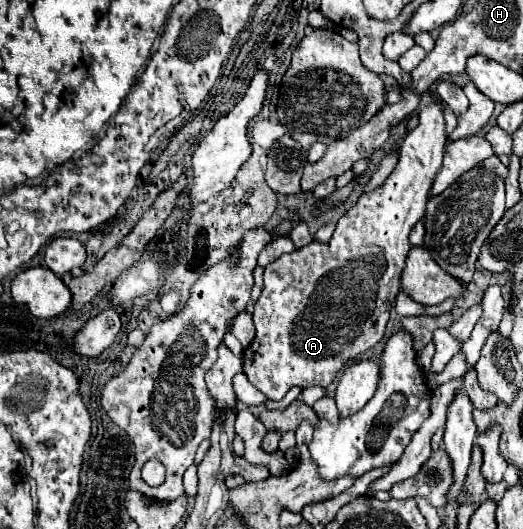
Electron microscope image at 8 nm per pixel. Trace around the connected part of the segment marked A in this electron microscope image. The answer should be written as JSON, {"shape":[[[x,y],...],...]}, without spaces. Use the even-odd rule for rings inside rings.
{"shape":[[[433,100],[419,112],[419,126],[407,134],[395,170],[381,186],[363,194],[359,202],[339,218],[333,238],[327,244],[311,242],[265,266],[263,292],[253,312],[257,334],[243,352],[243,372],[269,400],[281,400],[291,386],[327,388],[349,360],[367,352],[383,338],[391,304],[401,290],[399,280],[409,252],[409,232],[425,216],[425,204],[433,178],[441,168],[445,144],[443,106]]]}

